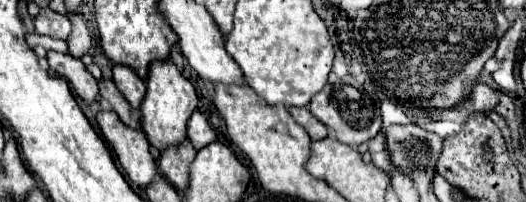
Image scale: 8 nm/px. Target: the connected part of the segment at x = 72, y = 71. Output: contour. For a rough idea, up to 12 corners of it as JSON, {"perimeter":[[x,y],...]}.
{"perimeter":[[48,51],[48,65],[82,101],[98,99],[98,81],[80,59]]}

